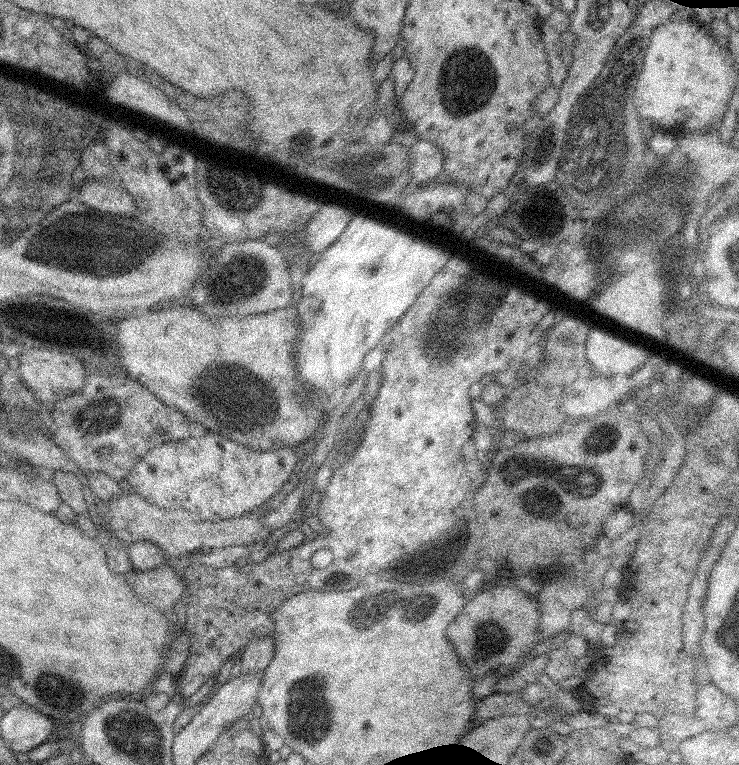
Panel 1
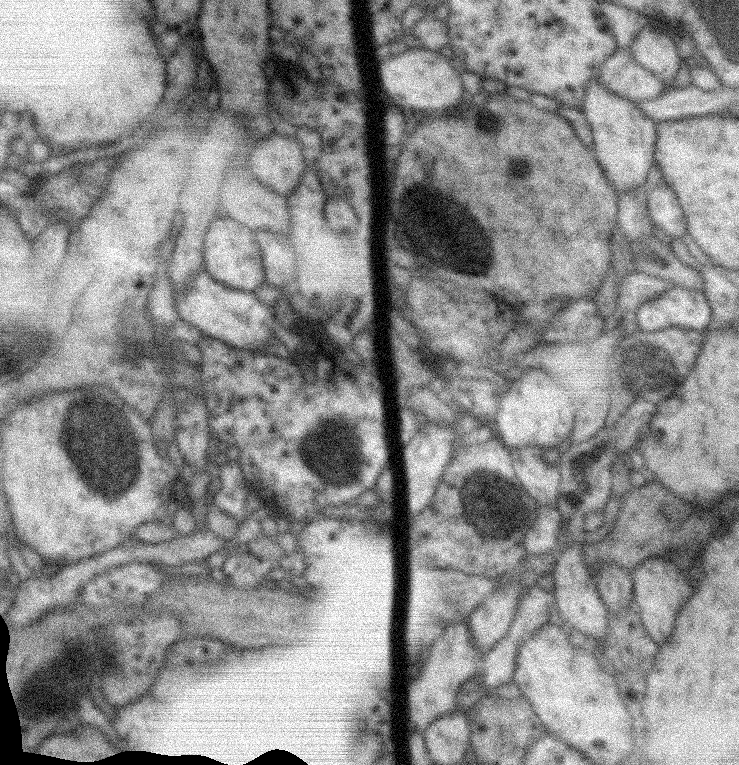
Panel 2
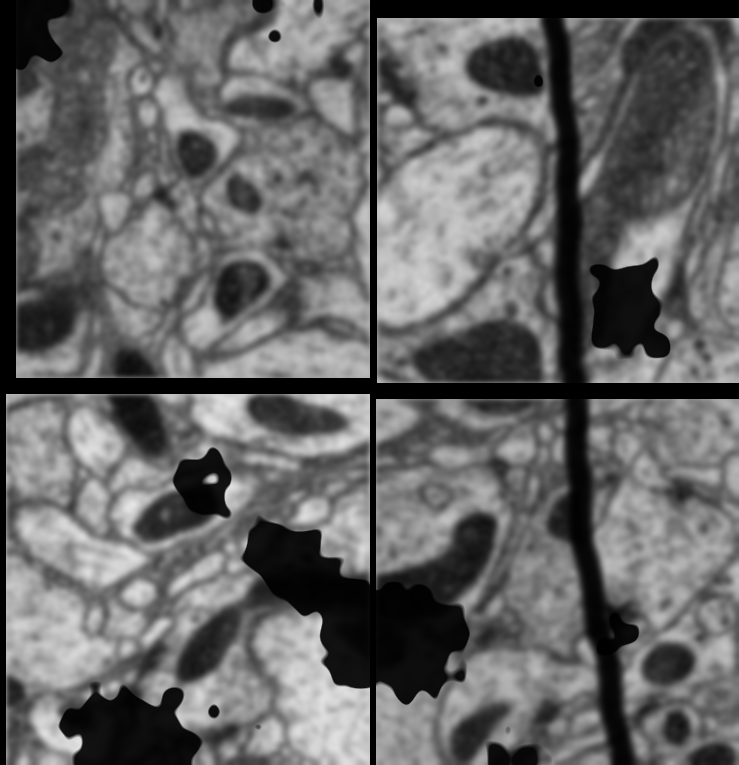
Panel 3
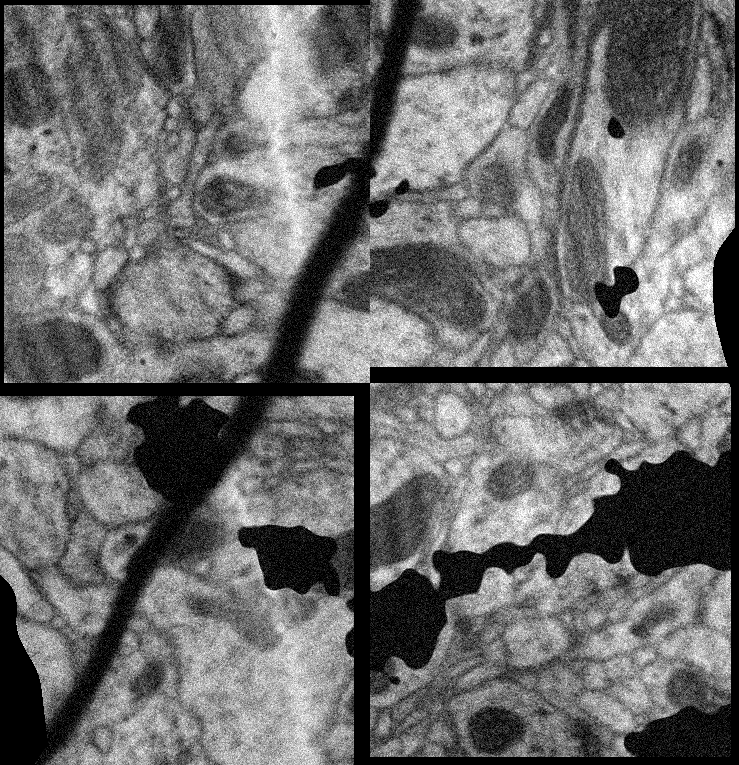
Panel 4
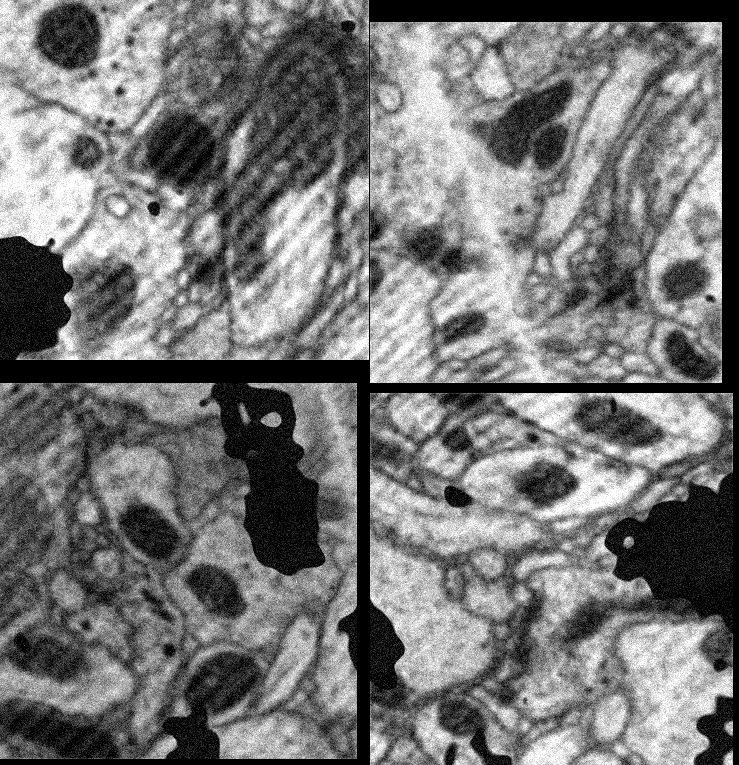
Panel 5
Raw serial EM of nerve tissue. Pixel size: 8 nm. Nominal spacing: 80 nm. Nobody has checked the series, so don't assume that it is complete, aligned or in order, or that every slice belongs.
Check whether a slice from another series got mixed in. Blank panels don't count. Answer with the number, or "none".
2

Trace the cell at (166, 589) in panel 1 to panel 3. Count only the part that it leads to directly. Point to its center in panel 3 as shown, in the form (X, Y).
(120, 624)

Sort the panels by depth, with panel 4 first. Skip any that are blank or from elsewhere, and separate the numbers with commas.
4, 3, 5, 1

